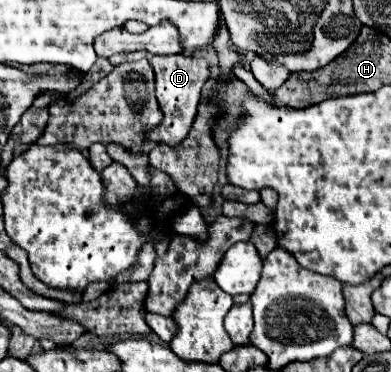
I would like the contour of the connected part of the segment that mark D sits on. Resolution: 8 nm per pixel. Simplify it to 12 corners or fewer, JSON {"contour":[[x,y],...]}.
{"contour":[[149,56],[163,122],[153,144],[179,146],[209,80],[205,58]]}

